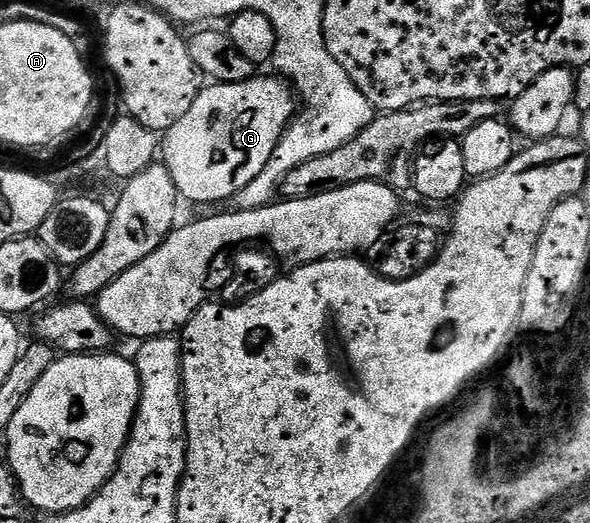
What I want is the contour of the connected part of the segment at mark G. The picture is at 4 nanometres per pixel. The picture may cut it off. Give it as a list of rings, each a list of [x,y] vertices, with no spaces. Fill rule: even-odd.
[[[256,74],[245,82],[236,84],[212,83],[211,88],[204,87],[199,93],[197,102],[189,106],[185,118],[181,118],[177,129],[179,135],[179,172],[177,168],[177,183],[179,195],[184,201],[192,200],[195,204],[215,204],[218,200],[230,201],[232,196],[261,170],[265,170],[265,162],[279,145],[283,132],[291,125],[297,111],[297,100],[293,95],[290,83],[284,82],[278,75],[262,76]]]

